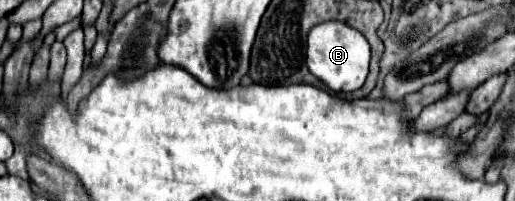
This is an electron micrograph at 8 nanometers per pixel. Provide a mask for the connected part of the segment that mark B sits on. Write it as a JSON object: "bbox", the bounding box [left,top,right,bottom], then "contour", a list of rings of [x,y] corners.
{"bbox":[306,21,370,91],"contour":[[[324,21],[310,29],[307,36],[306,65],[332,91],[360,89],[368,75],[368,61],[370,61],[370,45],[358,29],[342,21]]]}

